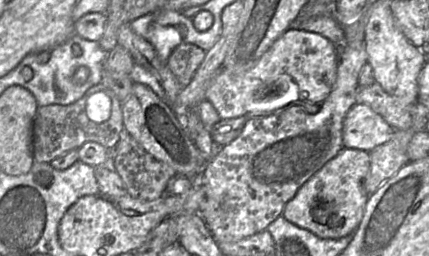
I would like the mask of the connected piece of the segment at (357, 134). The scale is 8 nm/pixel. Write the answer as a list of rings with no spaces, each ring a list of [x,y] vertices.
[[[356,103],[343,121],[343,145],[369,153],[389,141],[394,132],[395,129],[368,105]]]

